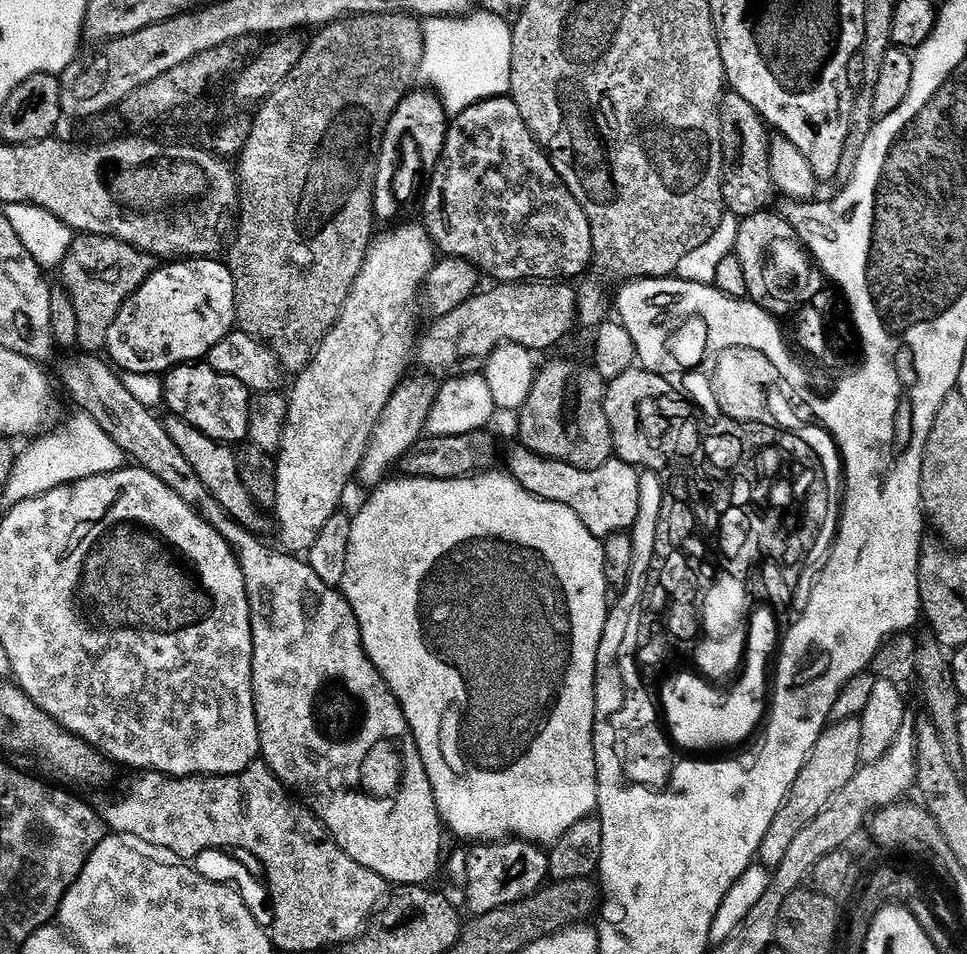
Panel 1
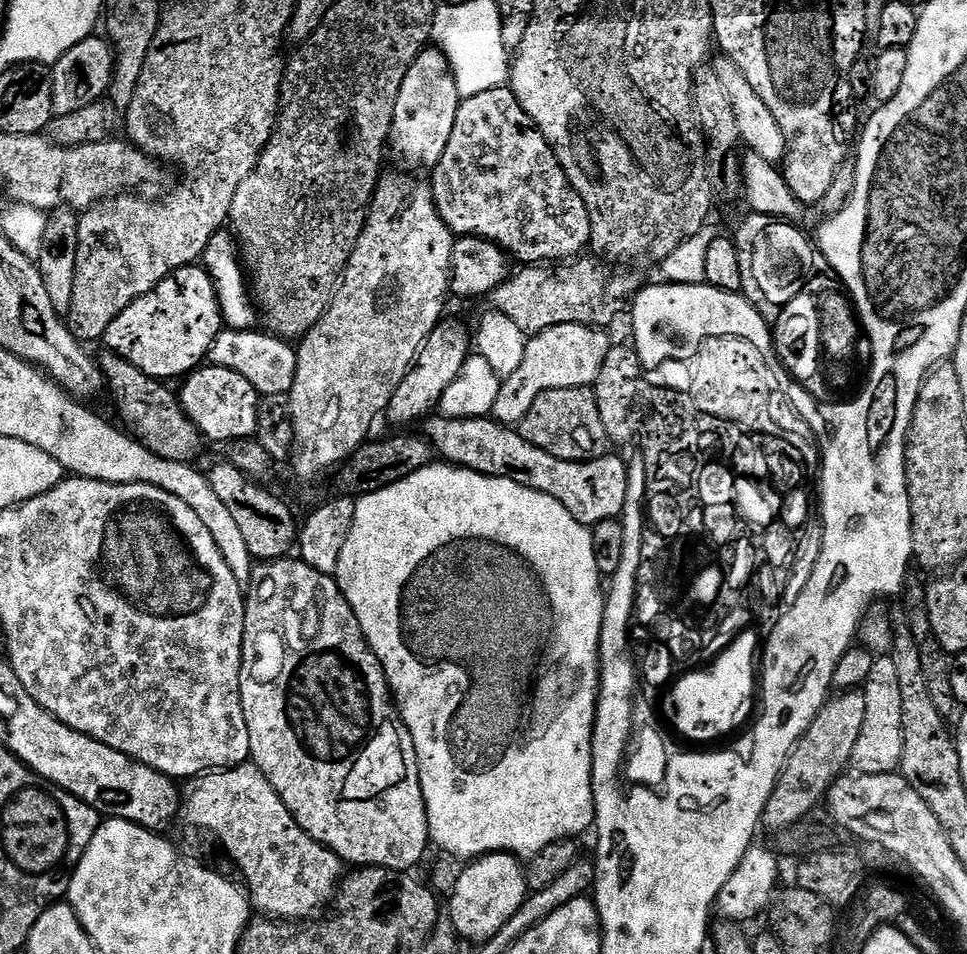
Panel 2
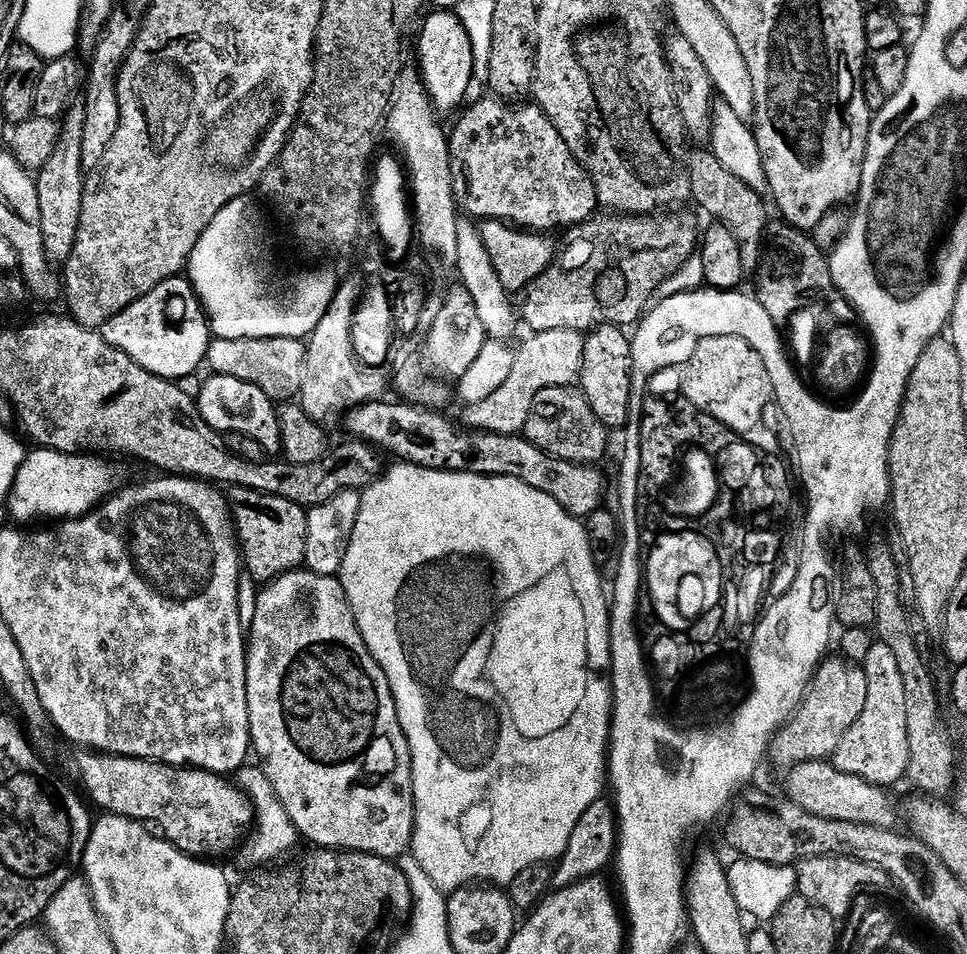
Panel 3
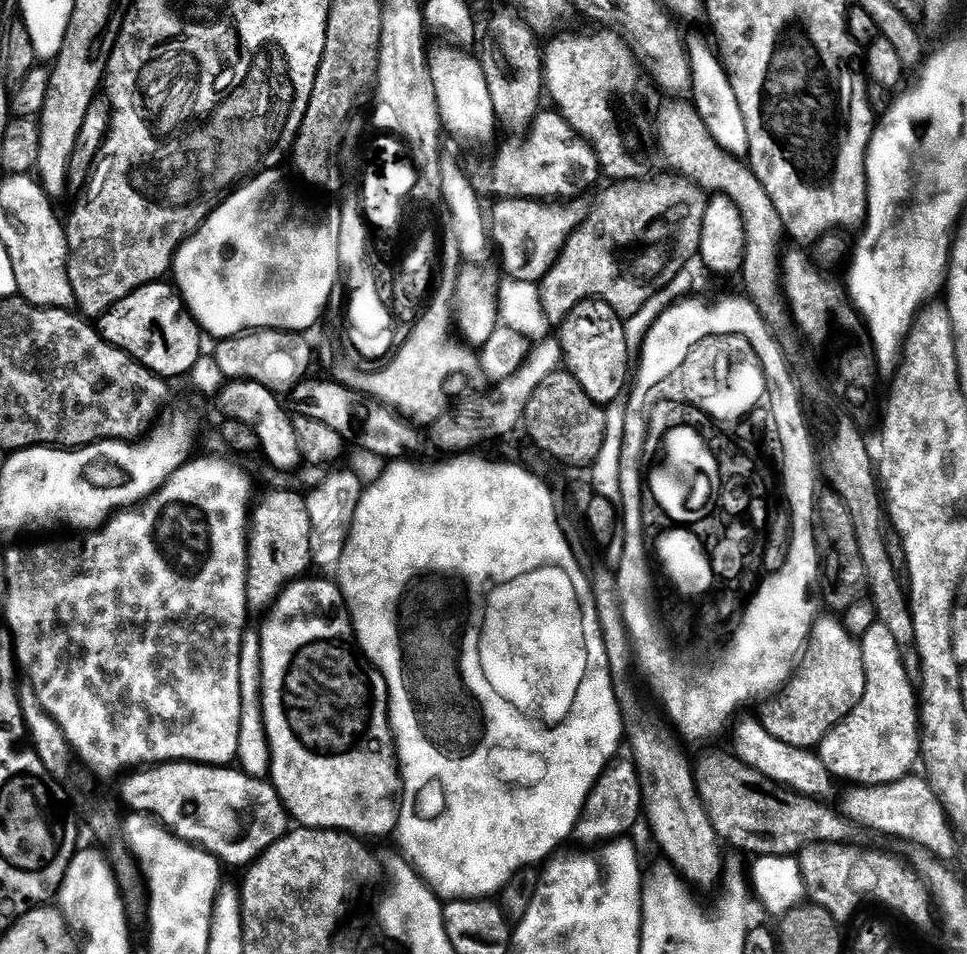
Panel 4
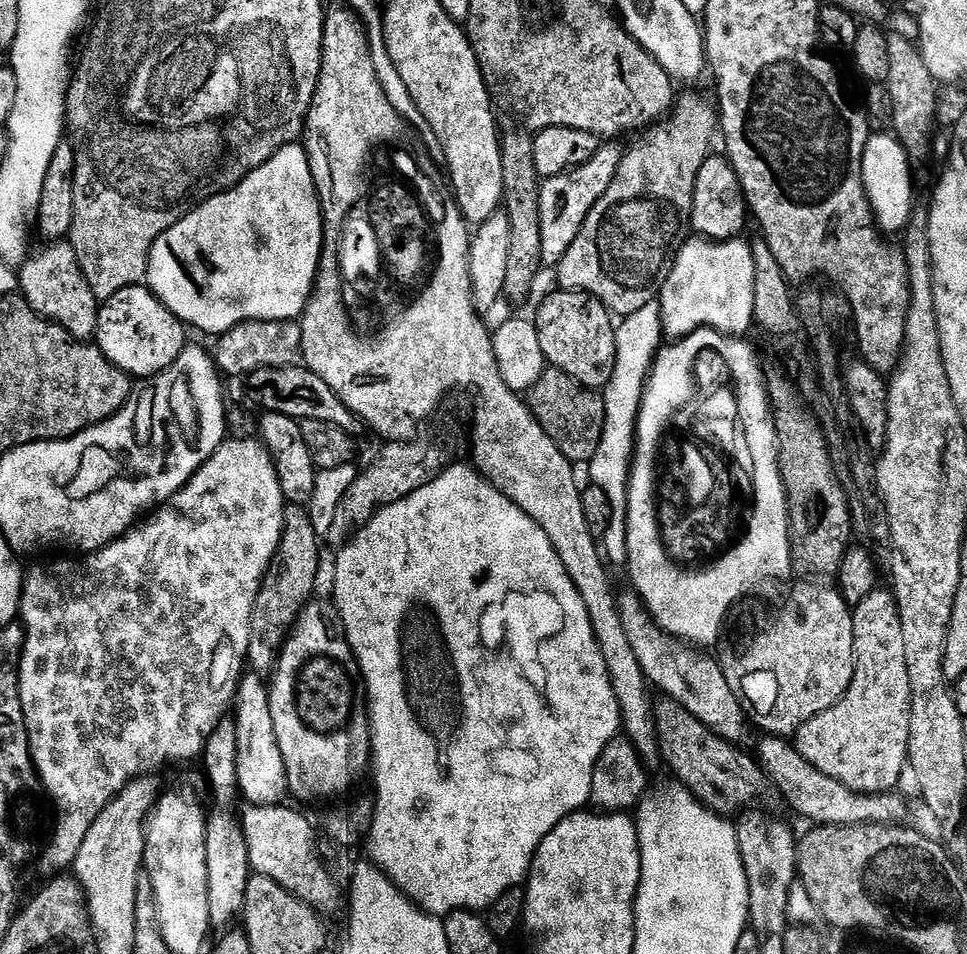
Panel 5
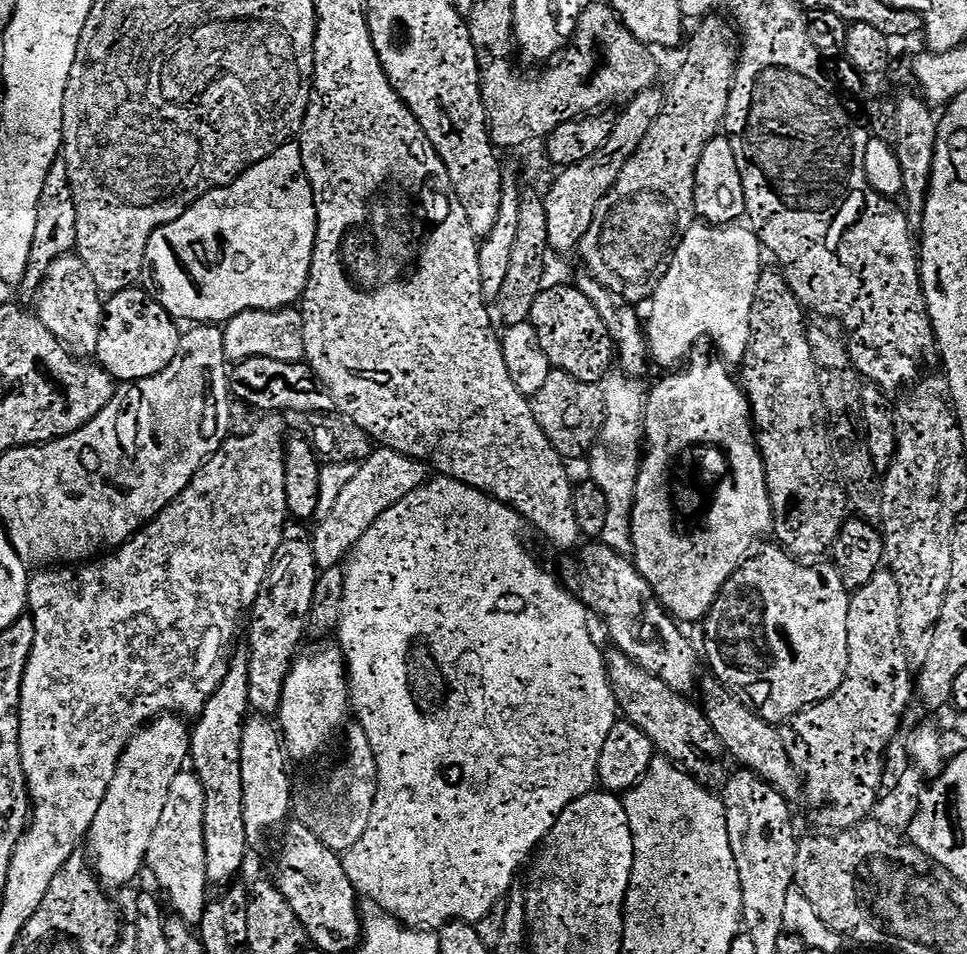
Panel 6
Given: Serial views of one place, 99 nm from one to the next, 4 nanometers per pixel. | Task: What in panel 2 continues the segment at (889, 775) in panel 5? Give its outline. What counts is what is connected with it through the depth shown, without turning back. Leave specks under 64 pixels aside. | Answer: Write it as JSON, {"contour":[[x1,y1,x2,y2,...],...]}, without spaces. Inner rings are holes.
{"contour":[[891,655,873,659,870,678,862,685,866,698,866,722,862,722,862,730,858,734,858,742,854,742,854,754,851,767,857,773,873,776,874,774,895,773,900,767,902,746,904,745,904,731,902,730,902,693,898,686,898,674,894,671,894,662]]}

